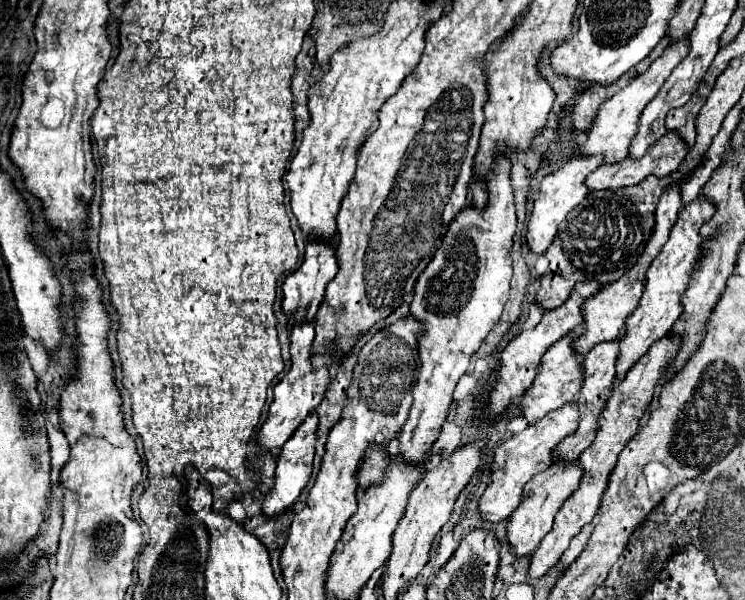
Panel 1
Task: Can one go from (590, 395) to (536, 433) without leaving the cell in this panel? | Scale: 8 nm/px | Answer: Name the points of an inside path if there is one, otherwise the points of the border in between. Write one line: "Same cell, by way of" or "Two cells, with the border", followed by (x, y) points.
Two cells, with the border (554, 459), (554, 449), (557, 449), (557, 446), (567, 436), (571, 436), (571, 434), (577, 431), (579, 411), (576, 402)

